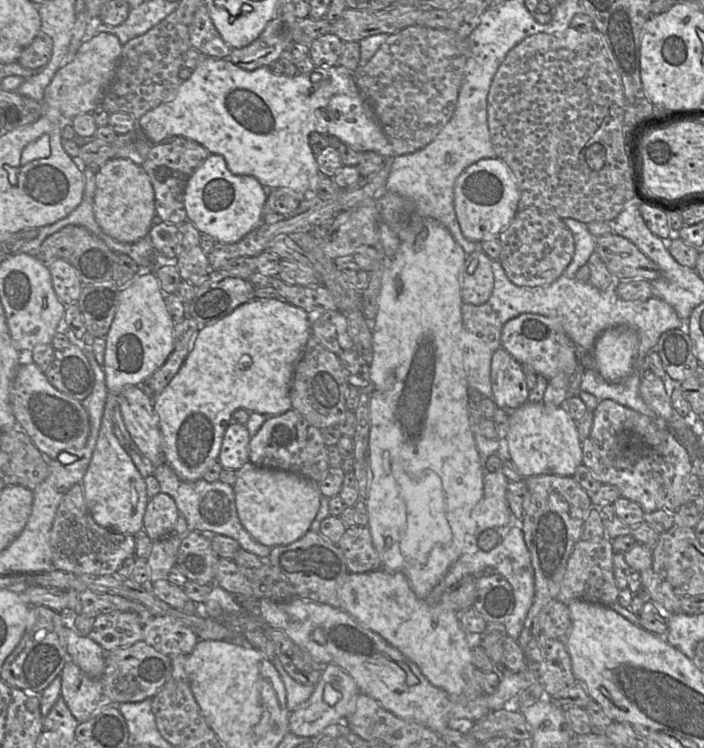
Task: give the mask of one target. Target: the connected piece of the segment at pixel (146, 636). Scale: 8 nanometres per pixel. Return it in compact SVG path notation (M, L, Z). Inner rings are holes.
M170 615L152 617L143 626L142 640L169 657L189 655L199 641L179 618Z

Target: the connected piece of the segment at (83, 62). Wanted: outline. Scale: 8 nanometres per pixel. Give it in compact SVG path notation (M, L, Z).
M108 32L97 33L82 42L73 59L57 70L46 87L41 101L41 115L62 128L72 124L77 115L92 113L113 79L122 47L119 39Z

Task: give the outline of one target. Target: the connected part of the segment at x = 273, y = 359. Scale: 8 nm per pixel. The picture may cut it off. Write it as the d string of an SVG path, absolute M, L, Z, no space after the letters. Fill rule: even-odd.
M260 298L240 305L216 323L197 330L193 349L183 365L163 391L152 398L159 418L165 463L181 480L194 482L202 479L207 468L218 461L224 433L237 409L268 417L292 409L292 378L311 335L311 323L312 317L302 308L281 299Z

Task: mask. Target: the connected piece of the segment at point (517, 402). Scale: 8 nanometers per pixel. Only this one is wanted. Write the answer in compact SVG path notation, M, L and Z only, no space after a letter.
M502 347L492 356L491 388L497 408L512 411L528 402L530 390L523 366Z

